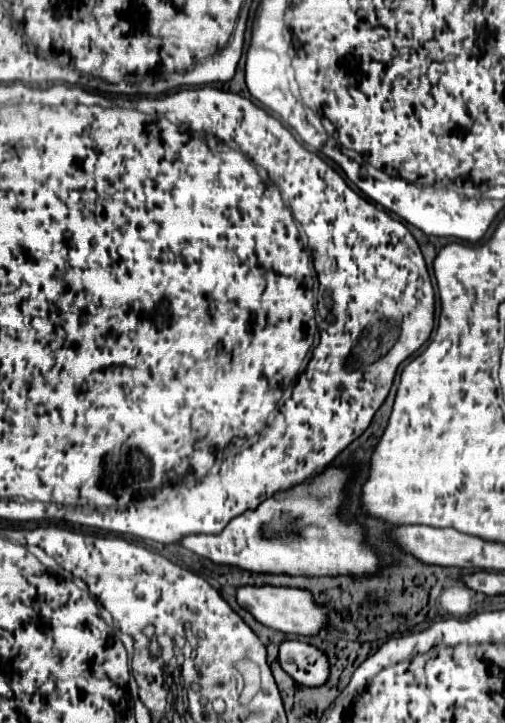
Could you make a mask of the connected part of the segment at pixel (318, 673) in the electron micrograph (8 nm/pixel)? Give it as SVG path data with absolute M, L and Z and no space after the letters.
M286 640L280 646L280 666L302 686L324 686L330 676L326 652L300 640Z

